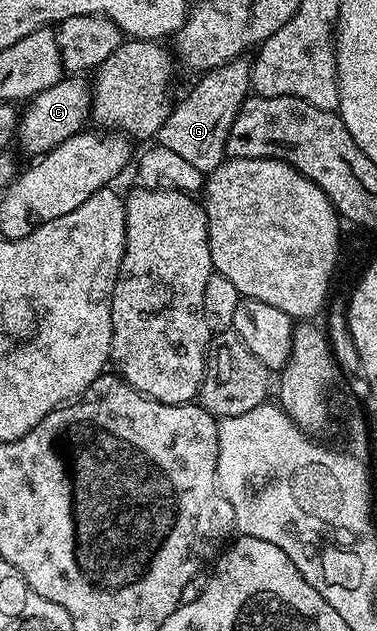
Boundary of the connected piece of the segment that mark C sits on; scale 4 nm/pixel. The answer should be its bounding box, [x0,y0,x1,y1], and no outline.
[16,77,92,157]

